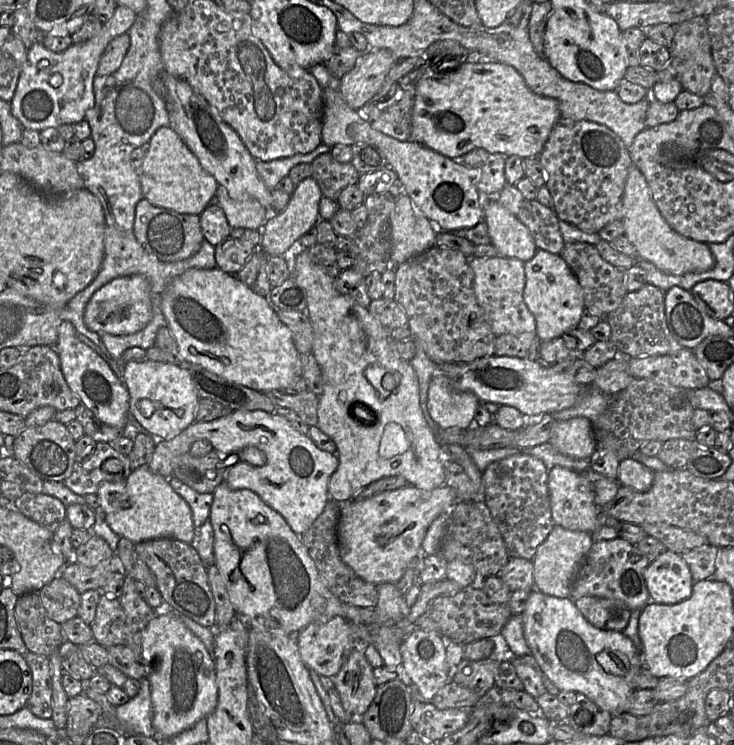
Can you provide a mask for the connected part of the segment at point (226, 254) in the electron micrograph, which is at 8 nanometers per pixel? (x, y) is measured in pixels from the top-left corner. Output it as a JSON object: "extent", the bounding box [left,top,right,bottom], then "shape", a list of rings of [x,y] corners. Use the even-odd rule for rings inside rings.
{"extent":[215,238,260,275],"shape":[[[227,238],[215,247],[217,267],[236,275],[260,247],[244,239]]]}

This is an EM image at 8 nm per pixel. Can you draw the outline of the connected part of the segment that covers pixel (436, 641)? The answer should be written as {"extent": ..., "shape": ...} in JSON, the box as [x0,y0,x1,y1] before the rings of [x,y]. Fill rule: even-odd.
{"extent":[400,630,453,700],"shape":[[[414,630],[401,642],[400,652],[404,669],[424,699],[430,700],[440,689],[453,682],[446,664],[446,640],[437,633]]]}

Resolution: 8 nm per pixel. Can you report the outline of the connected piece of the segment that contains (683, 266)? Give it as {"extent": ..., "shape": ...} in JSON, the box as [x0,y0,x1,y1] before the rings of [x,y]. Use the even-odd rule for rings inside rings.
{"extent":[621,164,715,273],"shape":[[[633,164],[625,182],[621,219],[624,226],[624,235],[634,245],[638,257],[652,262],[658,269],[666,273],[704,272],[710,270],[715,264],[707,243],[687,238],[669,226],[652,198],[651,189],[644,175]]]}

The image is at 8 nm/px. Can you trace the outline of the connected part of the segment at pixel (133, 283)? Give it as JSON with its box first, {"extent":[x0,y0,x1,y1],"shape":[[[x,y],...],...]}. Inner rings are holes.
{"extent":[84,275,152,335],"shape":[[[143,275],[118,277],[99,288],[84,310],[86,327],[96,333],[129,335],[142,330],[152,318],[151,286]]]}

